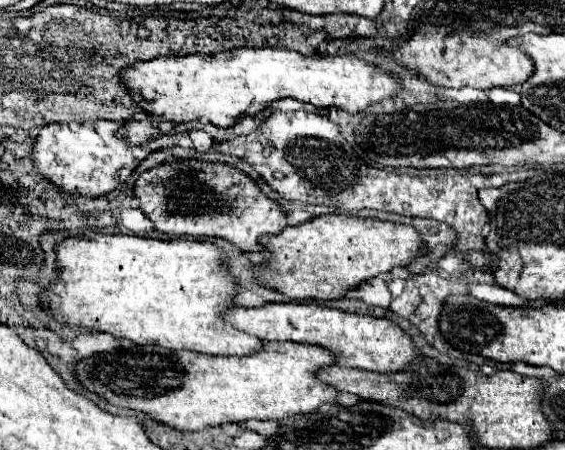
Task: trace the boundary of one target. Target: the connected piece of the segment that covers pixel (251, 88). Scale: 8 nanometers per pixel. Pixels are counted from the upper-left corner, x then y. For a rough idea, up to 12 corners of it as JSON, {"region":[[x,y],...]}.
{"region":[[286,48],[122,70],[160,122],[230,128],[278,98],[362,108],[402,84],[354,56]]}

